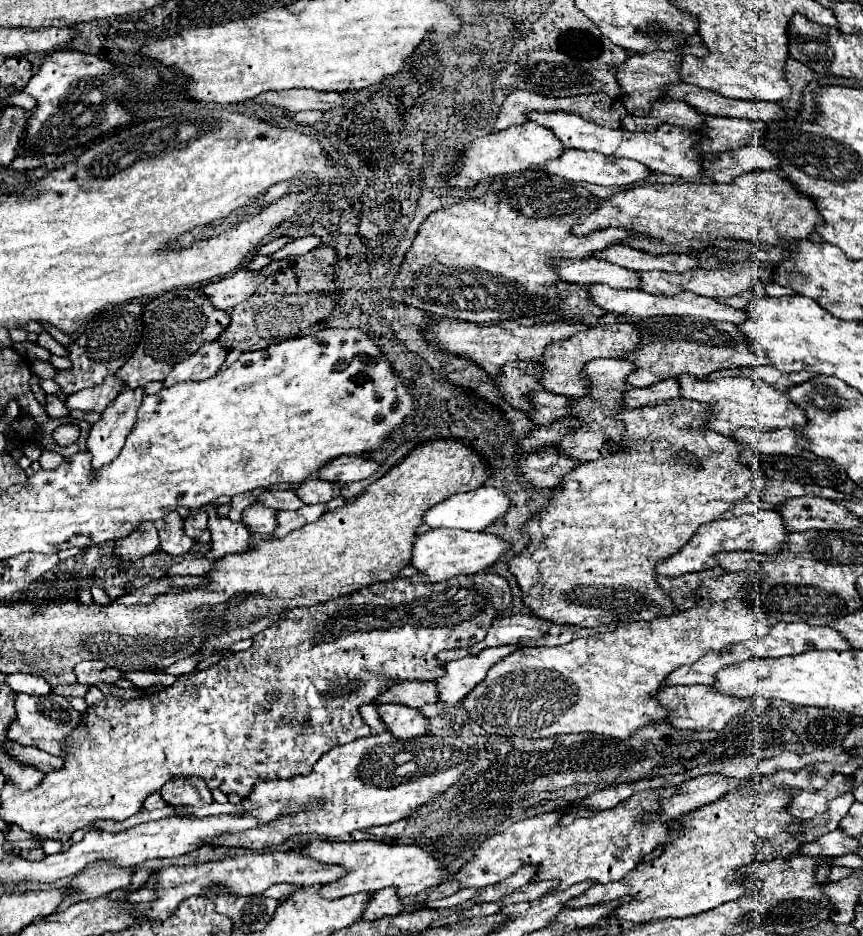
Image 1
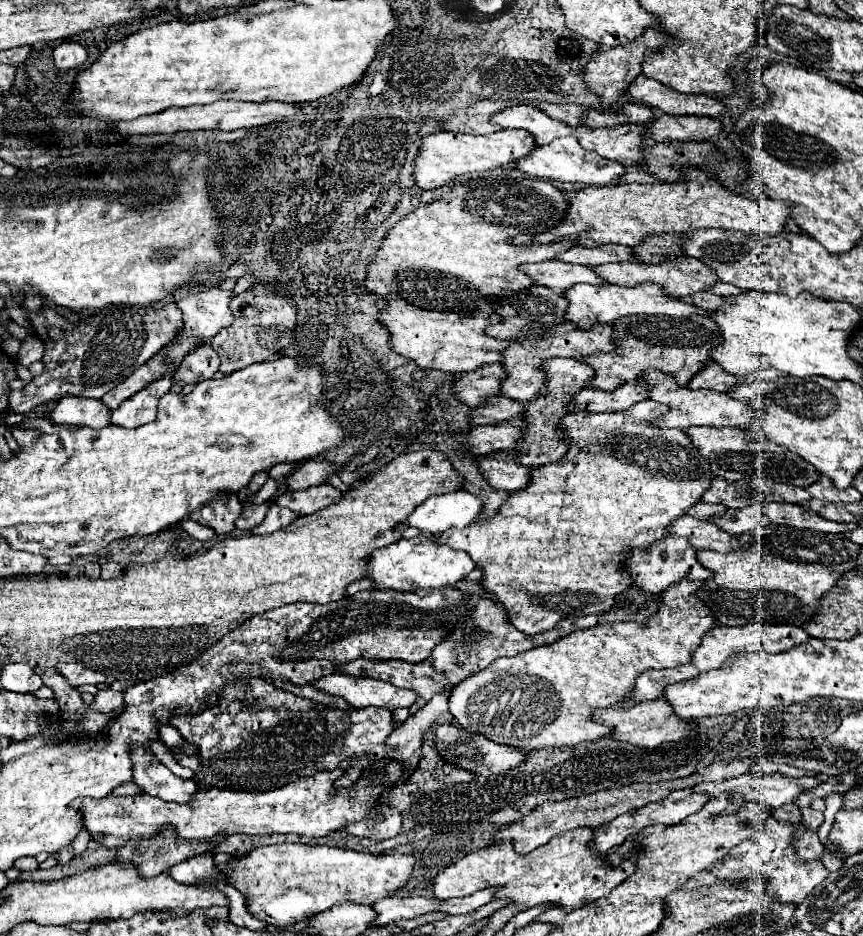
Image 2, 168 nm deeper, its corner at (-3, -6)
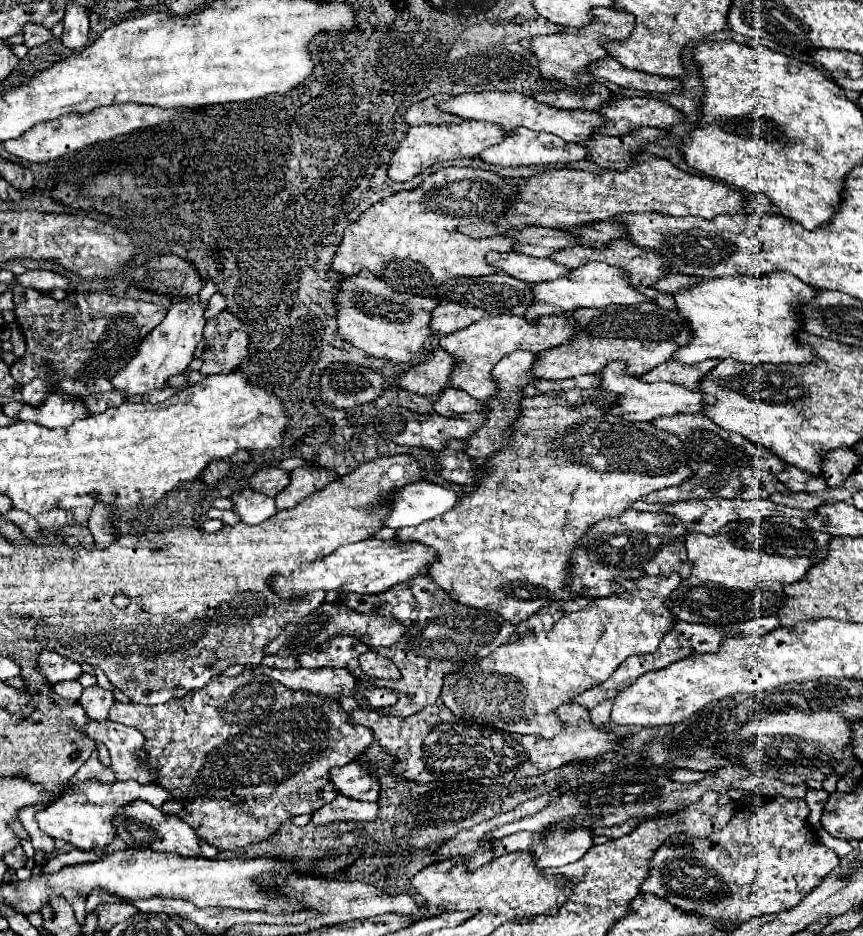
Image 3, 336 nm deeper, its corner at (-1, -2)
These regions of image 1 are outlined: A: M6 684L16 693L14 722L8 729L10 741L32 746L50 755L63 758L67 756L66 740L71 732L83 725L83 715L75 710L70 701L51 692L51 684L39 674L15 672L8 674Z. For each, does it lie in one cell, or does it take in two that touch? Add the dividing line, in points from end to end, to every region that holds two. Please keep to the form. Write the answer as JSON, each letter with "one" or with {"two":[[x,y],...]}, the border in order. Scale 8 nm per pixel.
{"A":{"two":[[17,693],[23,692],[28,695],[51,693]]}}

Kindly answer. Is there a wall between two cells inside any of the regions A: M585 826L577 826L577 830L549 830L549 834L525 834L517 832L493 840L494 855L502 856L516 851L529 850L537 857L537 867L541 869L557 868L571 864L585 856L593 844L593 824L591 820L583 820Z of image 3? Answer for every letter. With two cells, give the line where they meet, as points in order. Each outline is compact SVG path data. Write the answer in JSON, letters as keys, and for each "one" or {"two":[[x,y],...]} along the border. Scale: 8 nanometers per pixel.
{"A":"one"}

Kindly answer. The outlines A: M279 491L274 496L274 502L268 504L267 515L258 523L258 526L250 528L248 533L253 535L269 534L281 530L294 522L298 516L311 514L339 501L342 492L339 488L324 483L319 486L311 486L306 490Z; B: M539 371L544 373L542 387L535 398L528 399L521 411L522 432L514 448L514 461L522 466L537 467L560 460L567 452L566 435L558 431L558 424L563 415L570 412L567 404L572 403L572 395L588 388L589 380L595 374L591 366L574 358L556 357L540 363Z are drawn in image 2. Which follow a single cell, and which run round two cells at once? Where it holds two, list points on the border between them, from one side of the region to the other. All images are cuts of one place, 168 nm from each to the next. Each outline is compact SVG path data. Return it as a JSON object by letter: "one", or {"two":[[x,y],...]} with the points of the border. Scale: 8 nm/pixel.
{"A":{"two":[[273,502],[294,511],[298,515]]},"B":"one"}

